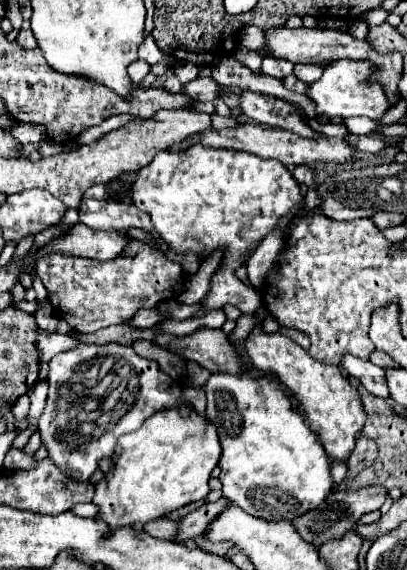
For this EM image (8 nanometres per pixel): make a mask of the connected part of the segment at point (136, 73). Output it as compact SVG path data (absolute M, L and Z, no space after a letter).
M138 59L138 61L134 61L130 67L128 67L128 73L130 73L130 79L132 81L136 81L136 83L140 83L142 79L144 79L144 75L150 71L150 67L142 61L142 59Z

